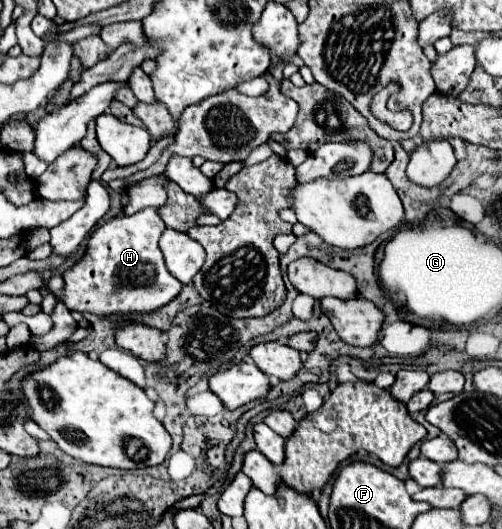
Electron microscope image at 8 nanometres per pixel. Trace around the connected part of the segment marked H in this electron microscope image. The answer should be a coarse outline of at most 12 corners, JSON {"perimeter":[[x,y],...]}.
{"perimeter":[[158,209],[100,225],[52,293],[96,317],[154,313],[182,291]]}

